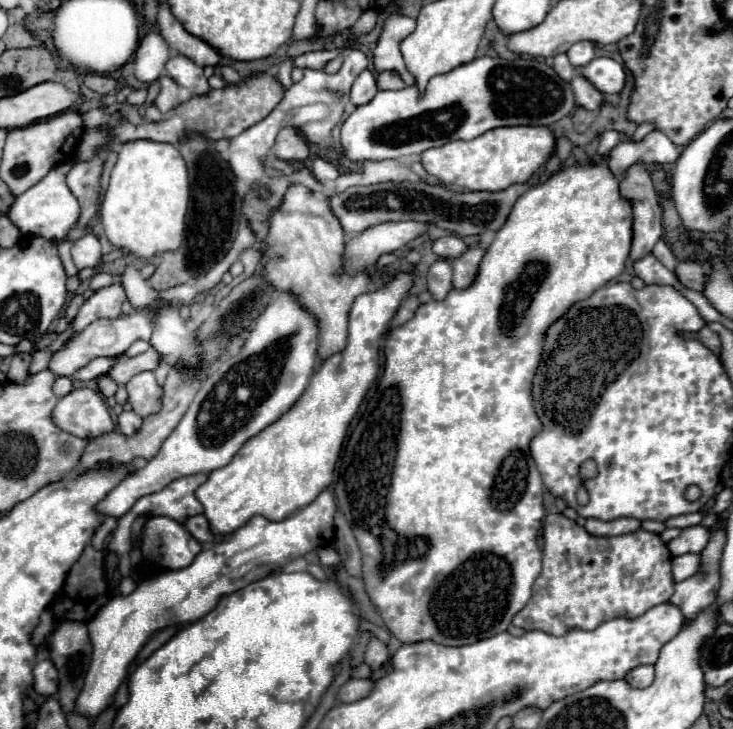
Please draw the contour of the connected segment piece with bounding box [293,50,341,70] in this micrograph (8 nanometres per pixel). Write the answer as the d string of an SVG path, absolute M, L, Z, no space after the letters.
M323 50L323 52L309 52L309 54L303 54L299 58L293 60L293 64L311 64L311 68L317 68L317 70L323 70L333 58L337 58L341 50Z

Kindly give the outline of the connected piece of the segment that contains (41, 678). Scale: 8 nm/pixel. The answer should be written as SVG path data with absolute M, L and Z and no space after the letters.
M41 658L33 668L33 690L43 696L51 696L57 690L57 670L51 660Z

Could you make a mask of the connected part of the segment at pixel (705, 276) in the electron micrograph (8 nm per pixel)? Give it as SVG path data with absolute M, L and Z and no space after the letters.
M679 262L677 264L677 278L685 288L703 292L705 282L709 280L711 264L709 262Z

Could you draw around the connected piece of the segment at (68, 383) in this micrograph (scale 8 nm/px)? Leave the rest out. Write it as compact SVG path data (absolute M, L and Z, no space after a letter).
M59 376L59 378L55 380L53 392L61 398L61 396L69 394L69 392L71 392L71 388L73 388L73 380L71 380L71 378L67 378L67 376Z

